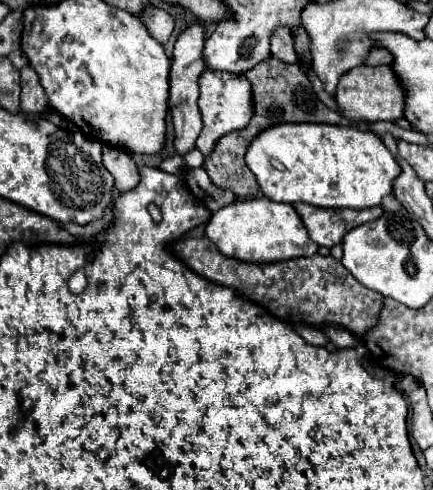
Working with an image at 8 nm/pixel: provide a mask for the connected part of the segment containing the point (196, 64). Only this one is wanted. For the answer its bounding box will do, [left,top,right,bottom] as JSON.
[170,24,206,156]

